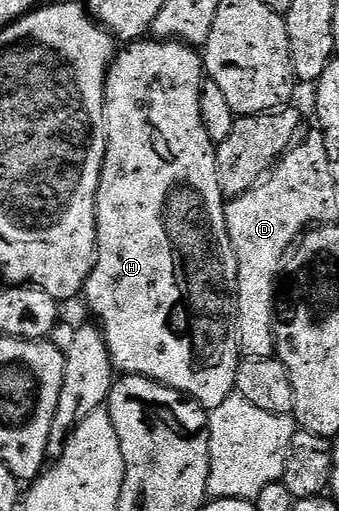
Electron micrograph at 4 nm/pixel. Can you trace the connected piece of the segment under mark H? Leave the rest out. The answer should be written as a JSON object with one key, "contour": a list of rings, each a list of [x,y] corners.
{"contour":[[[144,37],[138,41],[131,41],[126,44],[127,47],[118,52],[111,61],[111,68],[107,71],[107,152],[103,158],[103,172],[99,178],[99,192],[97,193],[97,205],[95,206],[95,216],[97,217],[97,246],[95,248],[95,265],[91,269],[91,276],[87,278],[87,284],[84,285],[81,295],[87,298],[87,307],[96,315],[98,326],[103,332],[103,340],[107,343],[107,348],[111,354],[111,365],[116,372],[123,375],[140,375],[146,379],[152,379],[158,383],[163,383],[167,387],[172,387],[182,391],[184,395],[195,399],[202,407],[212,408],[221,405],[235,391],[235,382],[237,381],[237,369],[241,362],[241,352],[239,350],[239,329],[235,322],[235,297],[234,290],[238,284],[237,277],[237,259],[231,248],[229,233],[225,225],[225,196],[221,185],[217,181],[217,157],[215,152],[217,144],[211,140],[209,133],[205,133],[205,121],[201,121],[201,93],[205,82],[205,72],[203,70],[202,54],[192,44],[181,43],[178,39],[156,39],[154,37]]]}

